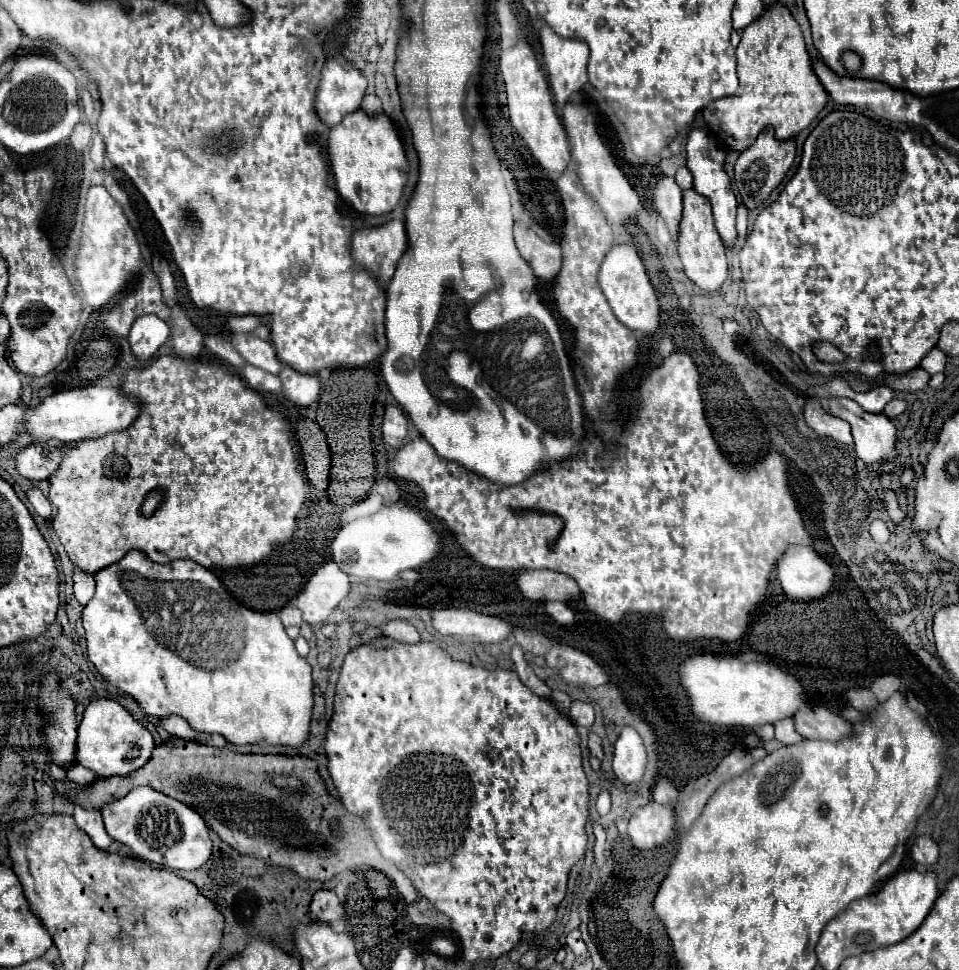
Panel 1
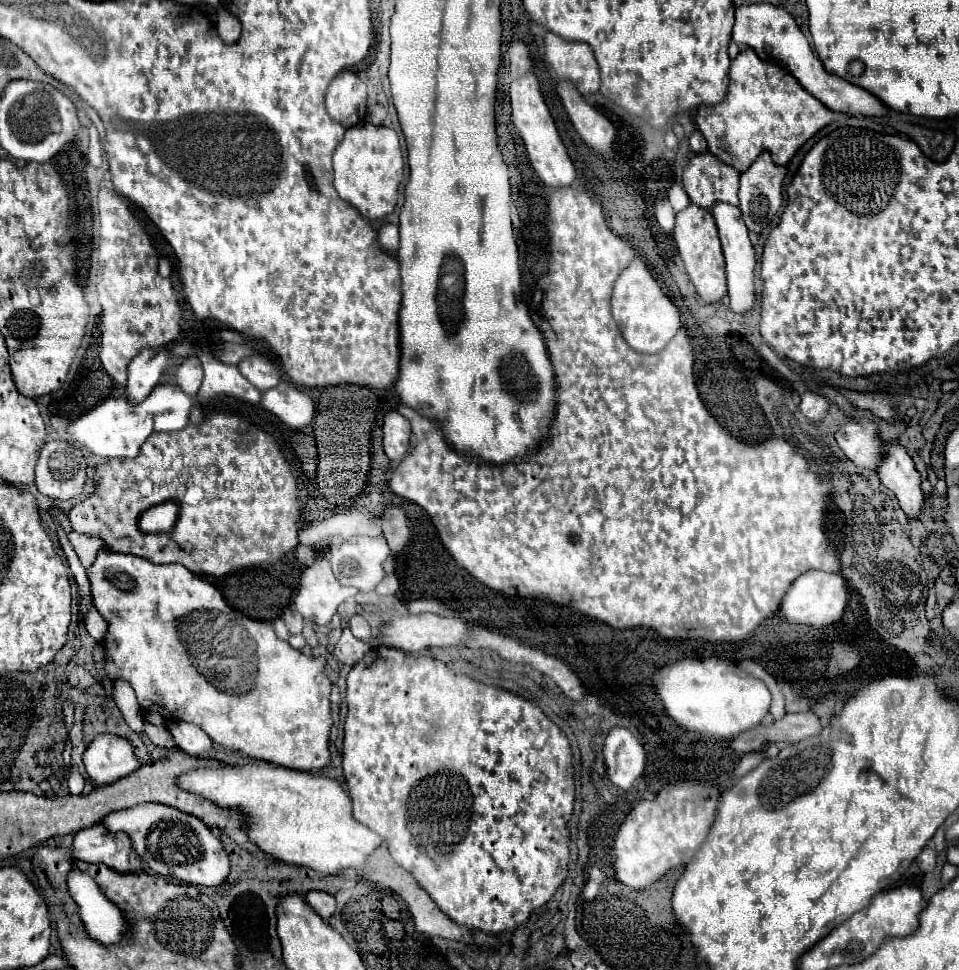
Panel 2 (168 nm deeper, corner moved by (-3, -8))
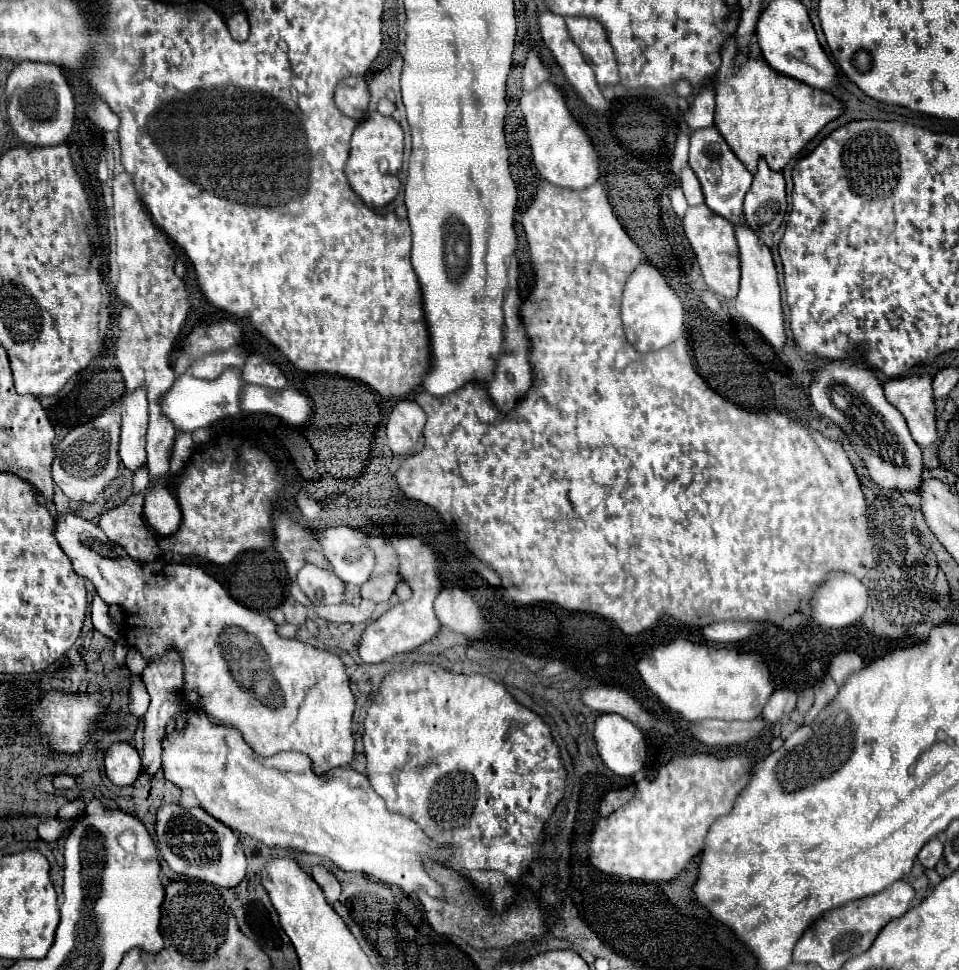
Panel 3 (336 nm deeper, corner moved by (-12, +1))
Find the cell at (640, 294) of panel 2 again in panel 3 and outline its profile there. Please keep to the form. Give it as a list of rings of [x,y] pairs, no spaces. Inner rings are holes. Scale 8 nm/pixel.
[[[642,263],[630,275],[622,295],[622,323],[628,343],[632,343],[632,347],[636,347],[636,351],[640,353],[664,349],[684,333],[682,301],[656,267]]]

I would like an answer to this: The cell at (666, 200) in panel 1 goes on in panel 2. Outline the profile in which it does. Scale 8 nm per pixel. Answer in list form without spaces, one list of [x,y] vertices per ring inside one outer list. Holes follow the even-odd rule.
[[[673,184],[673,186],[669,188],[669,192],[667,192],[667,198],[669,198],[669,202],[671,202],[671,206],[673,206],[675,212],[681,212],[681,210],[687,208],[687,204],[689,204],[689,196],[687,196],[685,190],[681,188],[681,184]]]

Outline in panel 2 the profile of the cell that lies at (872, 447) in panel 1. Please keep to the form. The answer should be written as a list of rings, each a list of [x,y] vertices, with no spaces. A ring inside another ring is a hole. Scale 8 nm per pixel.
[[[897,440],[883,442],[883,458],[879,460],[877,466],[877,476],[887,486],[899,500],[899,506],[903,512],[913,518],[921,512],[923,504],[923,492],[919,488],[921,478],[919,472],[915,470],[915,464],[911,456],[907,454],[905,446],[901,446]]]

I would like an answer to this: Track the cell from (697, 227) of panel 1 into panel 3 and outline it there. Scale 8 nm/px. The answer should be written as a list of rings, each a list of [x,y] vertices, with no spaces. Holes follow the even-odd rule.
[[[698,205],[698,207],[688,207],[682,227],[696,255],[696,261],[702,269],[706,285],[716,295],[734,299],[738,295],[738,285],[740,285],[740,253],[738,253],[738,243],[734,237],[734,225],[728,223],[724,217],[716,215],[714,211],[710,211],[706,205]]]

